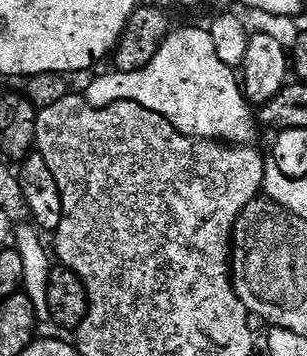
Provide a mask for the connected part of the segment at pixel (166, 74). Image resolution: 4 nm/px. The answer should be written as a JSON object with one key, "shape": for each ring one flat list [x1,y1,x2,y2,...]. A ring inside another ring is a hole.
{"shape":[[204,27,181,28,170,31,147,67,134,72,110,71,110,76,91,81,83,95,93,108,105,108,120,100,139,102,167,118,184,136,245,146,252,141,255,112,245,99,238,73,233,72,218,57,211,34]]}

